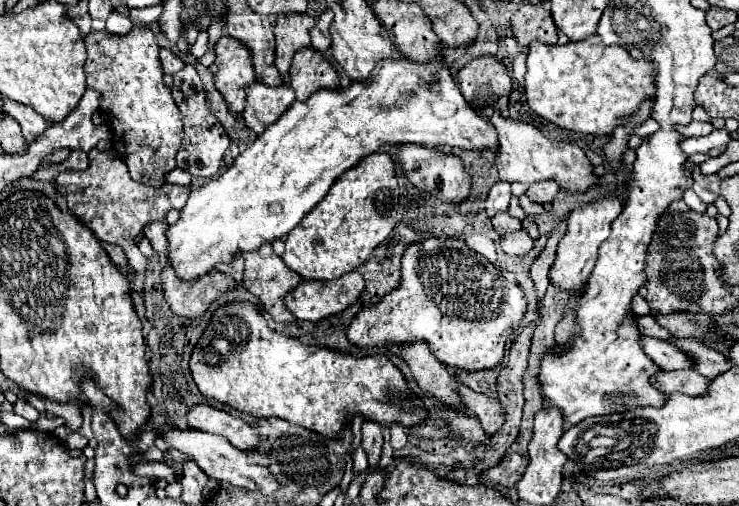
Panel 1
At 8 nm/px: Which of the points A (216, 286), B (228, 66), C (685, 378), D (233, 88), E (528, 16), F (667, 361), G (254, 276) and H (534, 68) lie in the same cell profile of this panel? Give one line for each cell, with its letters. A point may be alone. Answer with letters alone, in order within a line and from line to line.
A
B D
C
E
F
G
H

